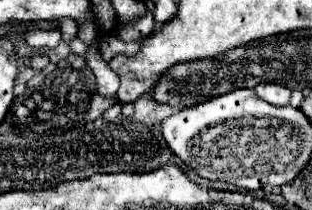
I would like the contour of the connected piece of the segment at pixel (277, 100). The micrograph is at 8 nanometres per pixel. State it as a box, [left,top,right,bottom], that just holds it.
[254,83,290,105]

